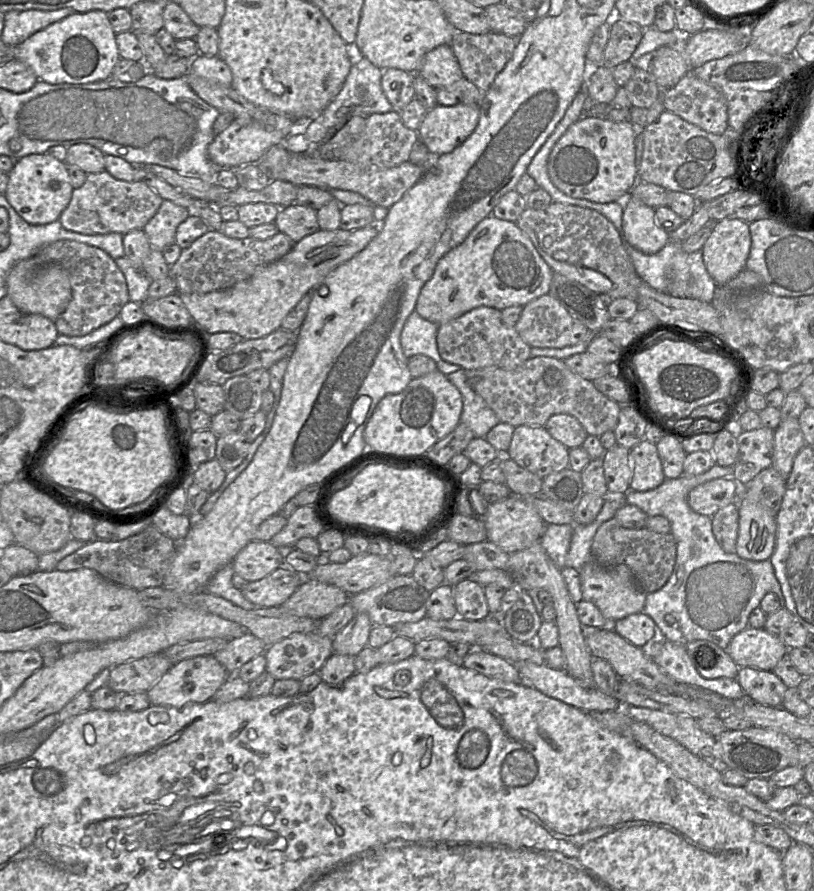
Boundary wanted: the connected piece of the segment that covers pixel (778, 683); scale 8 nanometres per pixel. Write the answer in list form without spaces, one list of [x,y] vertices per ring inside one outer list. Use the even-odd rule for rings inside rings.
[[[739,667],[737,681],[747,699],[756,703],[779,707],[788,687],[773,671]]]

